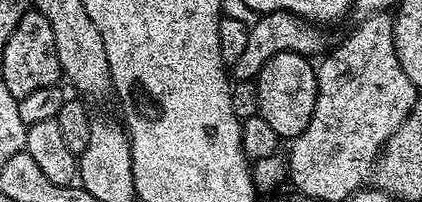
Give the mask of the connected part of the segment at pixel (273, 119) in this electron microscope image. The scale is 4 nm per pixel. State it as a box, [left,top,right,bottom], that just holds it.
[254,52,317,140]

